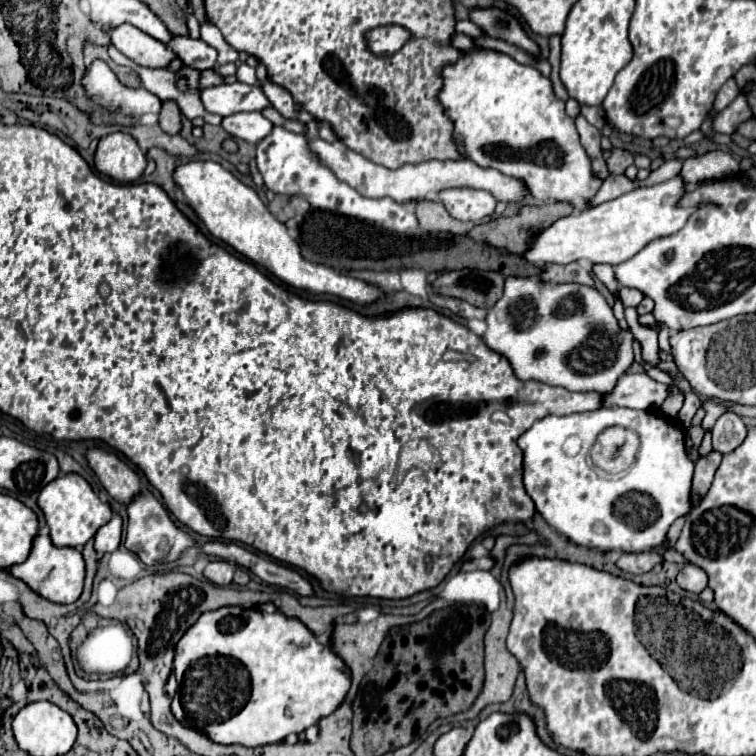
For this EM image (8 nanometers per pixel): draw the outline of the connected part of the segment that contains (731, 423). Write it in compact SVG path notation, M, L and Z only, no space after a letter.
M726 411L712 427L712 449L720 453L732 453L736 447L742 445L746 433L748 429L742 419L736 413Z

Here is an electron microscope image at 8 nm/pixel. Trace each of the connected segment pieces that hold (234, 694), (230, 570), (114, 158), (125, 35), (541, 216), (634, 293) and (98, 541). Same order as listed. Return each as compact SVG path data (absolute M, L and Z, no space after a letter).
M222 607L216 611L208 611L202 613L200 619L182 635L182 639L176 643L176 651L174 651L174 673L178 679L178 693L180 697L176 697L176 707L172 711L172 715L184 725L190 727L202 735L206 735L210 741L218 743L218 745L246 745L246 747L258 747L258 745L268 745L268 743L278 743L282 741L286 735L290 733L300 733L306 727L318 723L322 717L330 715L340 703L342 697L346 697L348 689L350 689L350 669L346 669L346 663L332 653L332 649L328 645L322 645L316 641L316 637L298 621L298 619L290 619L282 613L260 613L256 609L242 609L242 607Z
M210 561L204 569L204 577L214 585L230 585L234 577L234 569L236 565L228 561Z
M116 131L100 139L94 155L94 167L116 181L128 183L142 175L146 167L146 155L132 135Z
M120 25L118 29L112 29L110 33L112 45L122 51L126 57L130 57L134 63L150 69L170 69L170 63L178 59L178 55L162 45L160 41L154 41L152 37L146 37L140 29L134 29L132 25Z
M550 201L548 205L542 207L522 207L516 215L490 219L488 223L472 227L468 235L474 241L482 241L492 247L508 249L510 253L520 255L526 251L530 237L534 237L538 229L544 229L546 225L554 223L558 217L566 217L570 213L572 213L570 203Z
M630 287L620 289L620 301L624 303L624 307L636 307L642 299L644 295L638 289L630 289Z
M114 515L106 525L102 525L94 537L94 549L98 555L112 553L118 549L122 539L122 519L120 515Z

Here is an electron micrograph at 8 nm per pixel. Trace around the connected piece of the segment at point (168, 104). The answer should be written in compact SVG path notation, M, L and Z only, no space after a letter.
M164 101L162 103L160 127L170 135L176 135L180 131L180 109L178 109L176 101Z

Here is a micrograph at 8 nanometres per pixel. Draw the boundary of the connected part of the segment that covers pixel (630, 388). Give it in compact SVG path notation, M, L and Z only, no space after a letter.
M626 373L612 393L604 395L604 407L618 405L630 409L654 409L670 397L670 387L654 381L646 373Z

